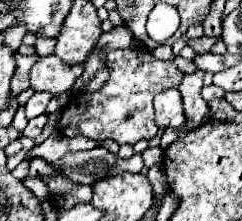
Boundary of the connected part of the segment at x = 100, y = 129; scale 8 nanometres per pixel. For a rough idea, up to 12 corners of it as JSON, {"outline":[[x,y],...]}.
{"outline":[[147,48],[109,50],[109,80],[67,112],[65,136],[135,144],[155,94],[185,76]]}

